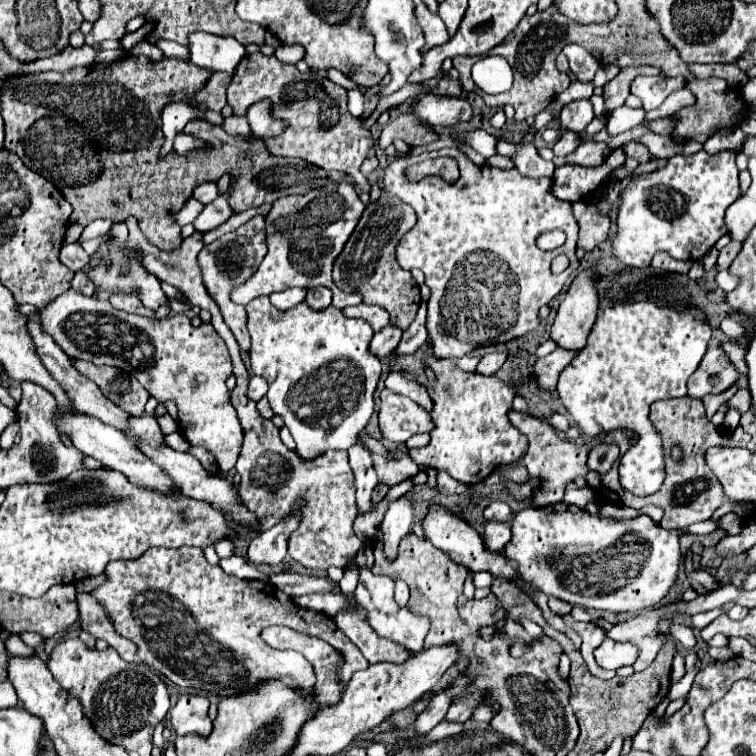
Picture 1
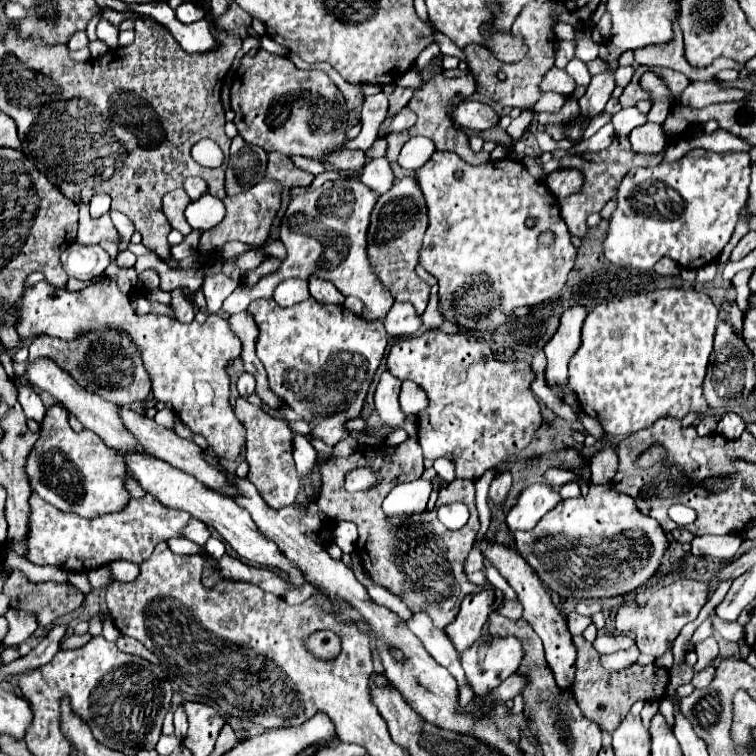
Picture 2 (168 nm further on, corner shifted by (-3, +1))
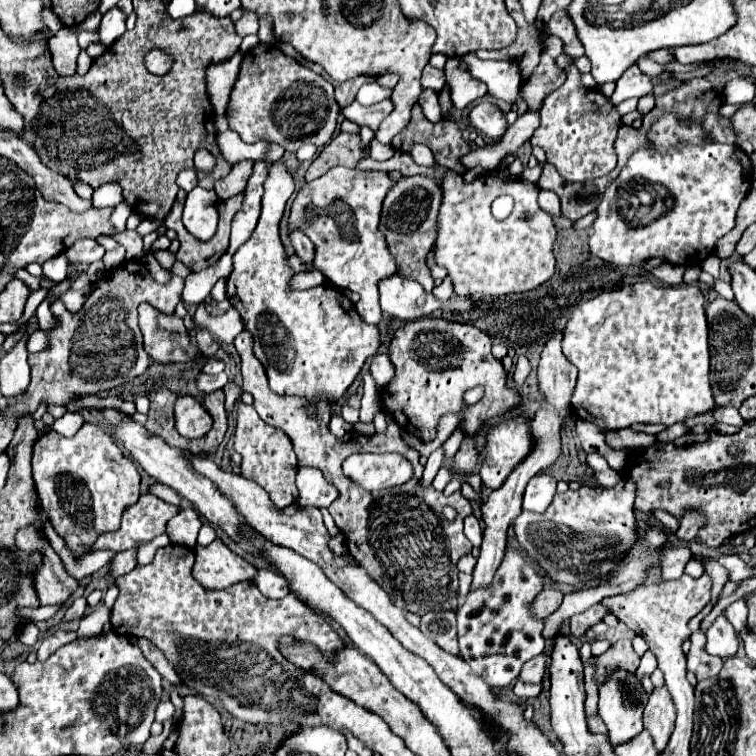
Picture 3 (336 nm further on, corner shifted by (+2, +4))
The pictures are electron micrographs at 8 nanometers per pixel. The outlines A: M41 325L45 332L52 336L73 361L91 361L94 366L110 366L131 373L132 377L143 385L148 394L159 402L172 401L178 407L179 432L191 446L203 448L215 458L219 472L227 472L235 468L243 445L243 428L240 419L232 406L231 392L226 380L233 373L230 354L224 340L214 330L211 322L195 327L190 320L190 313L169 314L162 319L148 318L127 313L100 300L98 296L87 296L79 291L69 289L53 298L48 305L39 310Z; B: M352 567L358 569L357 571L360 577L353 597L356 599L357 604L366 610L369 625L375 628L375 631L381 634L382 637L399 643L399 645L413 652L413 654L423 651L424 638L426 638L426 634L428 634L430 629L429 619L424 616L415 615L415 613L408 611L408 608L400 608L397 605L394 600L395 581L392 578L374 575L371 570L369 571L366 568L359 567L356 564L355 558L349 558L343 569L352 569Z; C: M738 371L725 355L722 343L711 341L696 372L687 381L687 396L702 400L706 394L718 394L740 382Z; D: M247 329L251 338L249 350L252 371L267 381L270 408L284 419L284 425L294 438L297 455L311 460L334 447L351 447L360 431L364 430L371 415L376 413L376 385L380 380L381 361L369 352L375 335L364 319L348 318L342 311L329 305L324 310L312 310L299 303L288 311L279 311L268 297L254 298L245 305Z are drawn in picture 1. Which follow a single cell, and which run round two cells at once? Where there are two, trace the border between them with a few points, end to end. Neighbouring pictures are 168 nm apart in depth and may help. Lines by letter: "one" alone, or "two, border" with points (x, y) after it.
A: one
B: one
C: one
D: one

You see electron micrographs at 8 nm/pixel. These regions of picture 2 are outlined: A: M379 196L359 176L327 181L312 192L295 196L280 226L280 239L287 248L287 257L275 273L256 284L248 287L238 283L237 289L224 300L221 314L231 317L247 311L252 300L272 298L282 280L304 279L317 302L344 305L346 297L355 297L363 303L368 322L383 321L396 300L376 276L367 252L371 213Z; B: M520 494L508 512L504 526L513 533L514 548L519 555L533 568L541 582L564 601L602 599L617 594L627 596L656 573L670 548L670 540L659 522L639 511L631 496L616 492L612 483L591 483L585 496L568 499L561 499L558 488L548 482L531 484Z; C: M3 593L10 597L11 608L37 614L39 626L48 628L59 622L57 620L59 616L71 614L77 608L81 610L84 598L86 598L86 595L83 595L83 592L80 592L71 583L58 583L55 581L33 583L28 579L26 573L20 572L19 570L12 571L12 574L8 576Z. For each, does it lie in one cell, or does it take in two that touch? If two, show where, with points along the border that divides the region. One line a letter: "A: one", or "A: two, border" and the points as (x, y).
A: two, border (308, 280), (315, 274), (322, 279), (330, 281), (345, 297)
B: two, border (562, 499), (531, 529), (516, 530), (513, 533)
C: one

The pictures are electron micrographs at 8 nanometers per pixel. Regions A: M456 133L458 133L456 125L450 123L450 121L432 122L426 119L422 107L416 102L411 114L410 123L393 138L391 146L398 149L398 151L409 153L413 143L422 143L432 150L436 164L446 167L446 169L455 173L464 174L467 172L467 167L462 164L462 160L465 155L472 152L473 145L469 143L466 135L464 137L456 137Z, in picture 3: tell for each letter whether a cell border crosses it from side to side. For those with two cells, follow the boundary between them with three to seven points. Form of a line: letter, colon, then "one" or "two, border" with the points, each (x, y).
A: one

